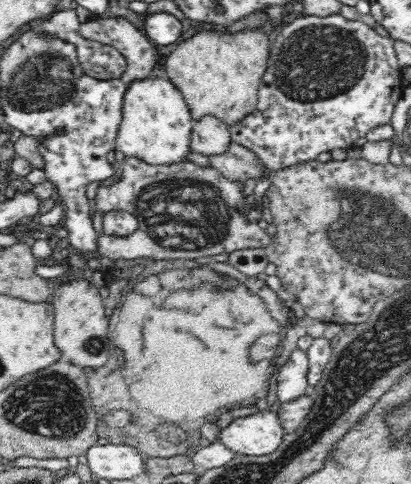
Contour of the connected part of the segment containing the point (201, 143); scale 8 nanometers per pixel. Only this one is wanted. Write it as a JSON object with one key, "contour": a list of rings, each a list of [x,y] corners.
{"contour":[[[205,117],[196,121],[189,139],[191,151],[203,155],[219,155],[229,149],[232,142],[228,126],[215,117]]]}

